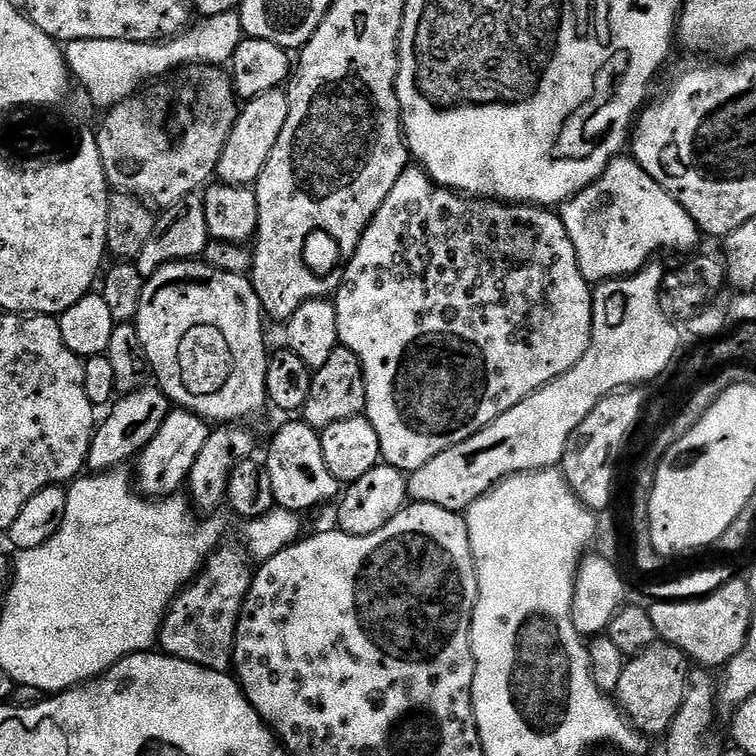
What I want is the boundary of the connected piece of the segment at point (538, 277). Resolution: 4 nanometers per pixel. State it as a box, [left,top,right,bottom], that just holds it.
[334,166,592,474]

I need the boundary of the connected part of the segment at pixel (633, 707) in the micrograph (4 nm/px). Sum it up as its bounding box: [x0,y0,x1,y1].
[614,642,690,738]

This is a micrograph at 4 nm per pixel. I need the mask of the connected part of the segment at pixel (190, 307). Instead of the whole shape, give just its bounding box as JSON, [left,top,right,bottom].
[135,259,270,426]

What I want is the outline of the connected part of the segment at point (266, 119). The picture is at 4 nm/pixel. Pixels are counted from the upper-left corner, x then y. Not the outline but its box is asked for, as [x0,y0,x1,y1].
[215,88,288,185]

